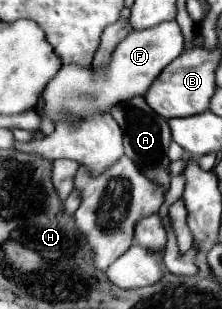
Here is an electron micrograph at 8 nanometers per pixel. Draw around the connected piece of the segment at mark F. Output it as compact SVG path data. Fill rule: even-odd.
M175 20L161 22L157 26L135 30L123 38L113 50L113 58L105 72L95 72L91 68L65 66L45 88L45 114L57 122L61 110L69 110L79 116L93 112L109 112L113 104L129 100L131 96L143 96L149 84L161 74L161 70L173 62L185 50L181 28Z

